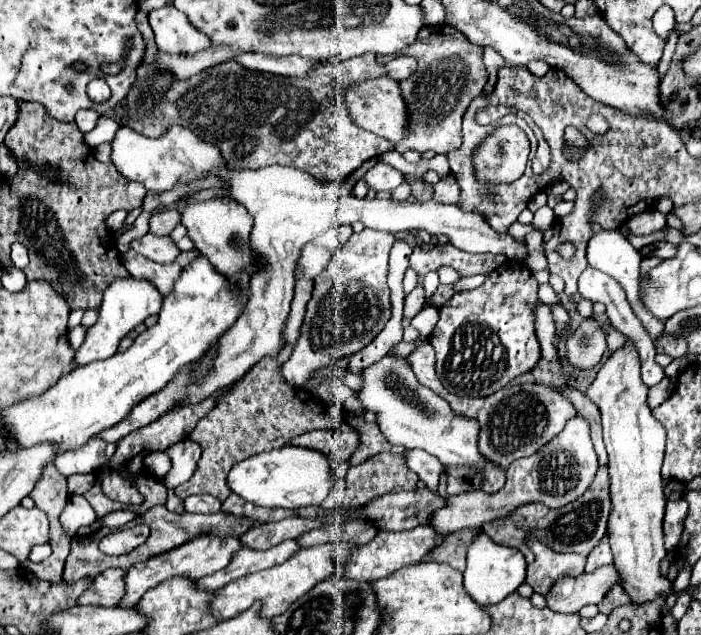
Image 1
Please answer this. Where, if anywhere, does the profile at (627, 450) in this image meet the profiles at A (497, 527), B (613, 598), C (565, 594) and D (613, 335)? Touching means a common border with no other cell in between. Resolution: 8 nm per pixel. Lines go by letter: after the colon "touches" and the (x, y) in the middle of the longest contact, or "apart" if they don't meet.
A: touches (610, 500)
B: touches (625, 593)
C: touches (616, 573)
D: touches (619, 348)

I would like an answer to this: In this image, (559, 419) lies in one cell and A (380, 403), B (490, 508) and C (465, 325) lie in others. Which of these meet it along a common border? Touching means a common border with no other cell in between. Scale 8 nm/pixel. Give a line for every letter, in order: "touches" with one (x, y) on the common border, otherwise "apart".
A: touches (455, 414)
B: touches (543, 444)
C: touches (450, 391)

